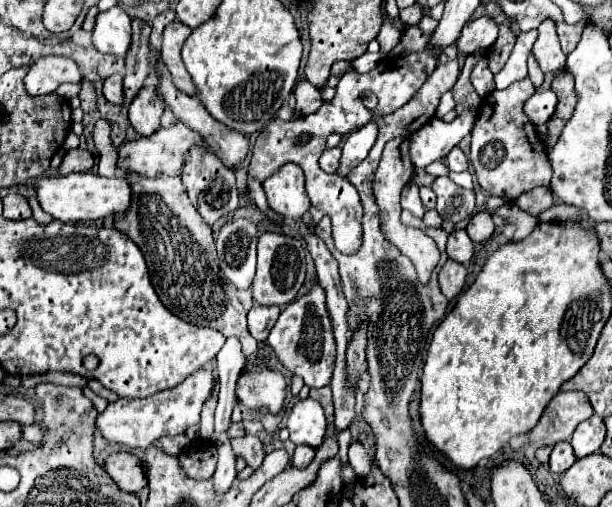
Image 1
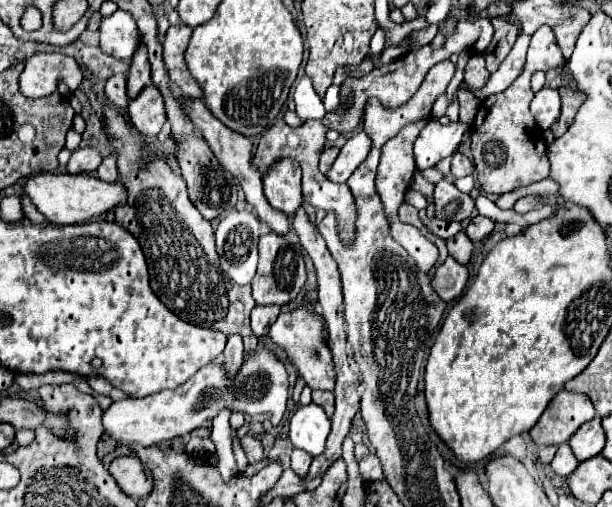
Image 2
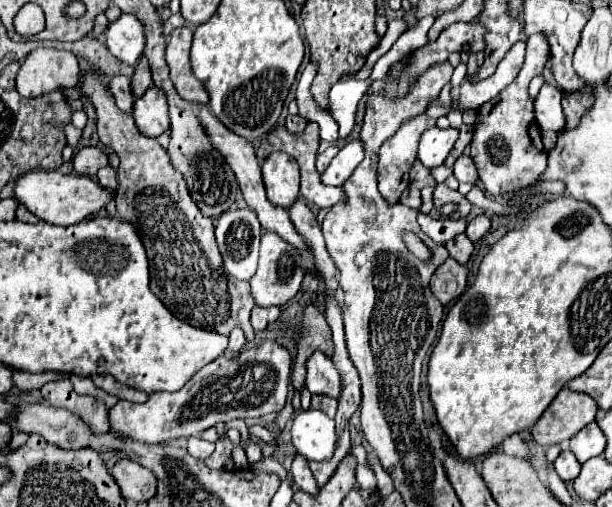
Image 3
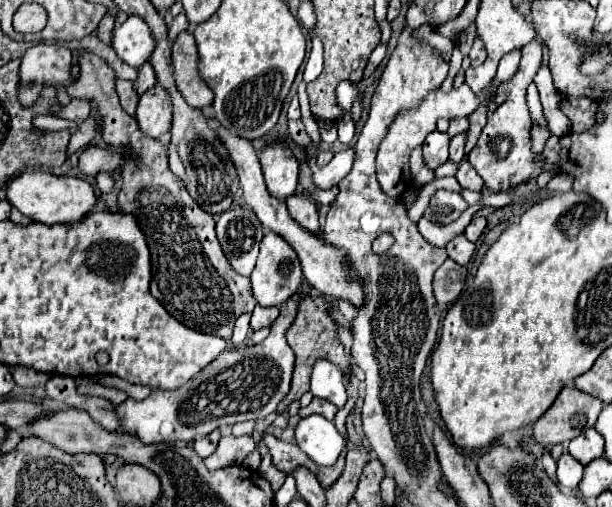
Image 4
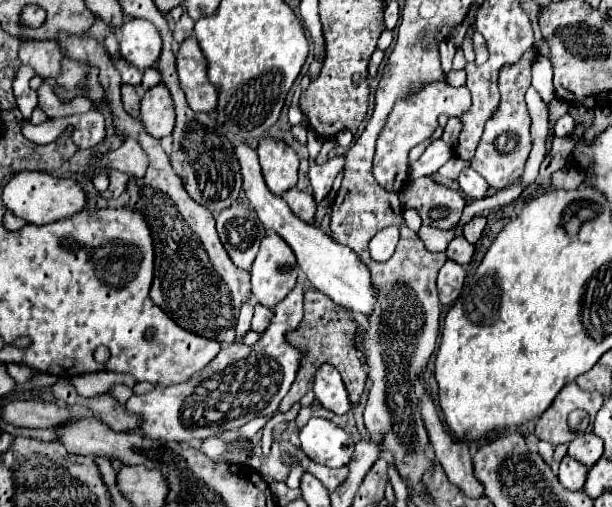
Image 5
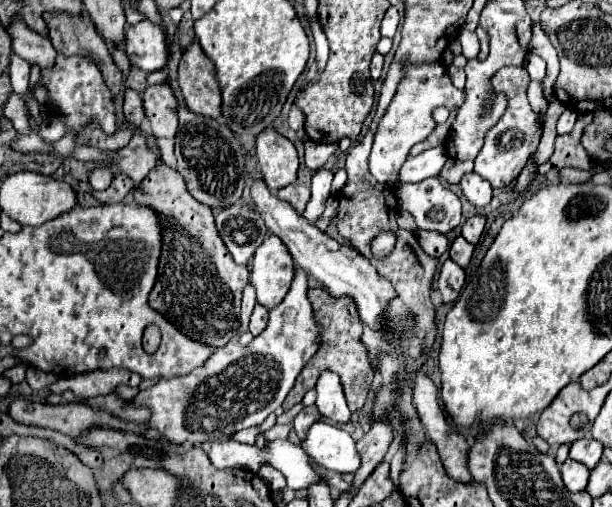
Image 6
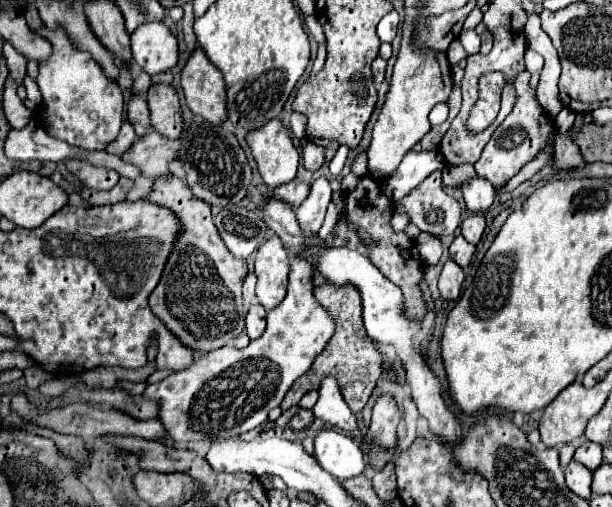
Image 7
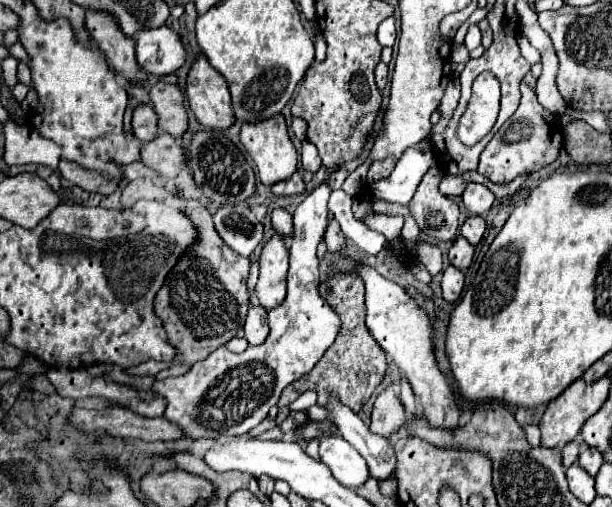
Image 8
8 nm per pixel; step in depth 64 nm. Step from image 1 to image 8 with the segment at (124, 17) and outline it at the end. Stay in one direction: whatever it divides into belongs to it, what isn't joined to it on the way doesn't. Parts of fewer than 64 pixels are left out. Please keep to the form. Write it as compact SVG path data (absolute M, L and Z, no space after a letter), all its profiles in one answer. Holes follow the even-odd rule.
M168 26L144 28L134 36L134 40L138 66L152 78L172 74L184 64L184 46L178 34Z

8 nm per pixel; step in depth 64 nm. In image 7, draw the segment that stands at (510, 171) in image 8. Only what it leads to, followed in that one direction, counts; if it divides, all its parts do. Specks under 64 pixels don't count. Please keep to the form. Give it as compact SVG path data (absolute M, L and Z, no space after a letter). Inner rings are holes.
M526 70L518 72L514 76L514 80L512 80L512 86L516 88L514 108L506 116L506 120L496 128L490 142L482 150L480 160L474 164L476 174L490 180L494 188L502 188L512 176L516 176L520 172L520 168L538 154L538 150L546 144L550 132L554 130L554 124L548 118L548 112L544 108L540 108L540 104L532 98L532 90L530 90L528 80L530 80L530 74Z

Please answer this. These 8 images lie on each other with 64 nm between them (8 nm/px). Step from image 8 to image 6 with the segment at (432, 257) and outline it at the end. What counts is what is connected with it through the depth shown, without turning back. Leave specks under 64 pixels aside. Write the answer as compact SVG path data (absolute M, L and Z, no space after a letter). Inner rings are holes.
M418 230L416 238L418 238L422 250L430 256L442 256L448 250L448 236L444 236L444 234L430 232L430 230Z

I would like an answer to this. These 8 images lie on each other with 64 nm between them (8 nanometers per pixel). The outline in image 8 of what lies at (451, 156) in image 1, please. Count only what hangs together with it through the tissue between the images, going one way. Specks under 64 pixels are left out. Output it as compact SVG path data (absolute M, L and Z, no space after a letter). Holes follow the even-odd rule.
M468 182L462 200L470 214L486 214L494 204L494 194L484 184Z

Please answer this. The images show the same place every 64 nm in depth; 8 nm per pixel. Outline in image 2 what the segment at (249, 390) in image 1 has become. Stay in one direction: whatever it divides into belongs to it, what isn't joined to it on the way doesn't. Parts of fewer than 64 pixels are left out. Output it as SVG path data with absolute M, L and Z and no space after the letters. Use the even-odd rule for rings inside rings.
M260 350L246 354L246 362L232 380L224 380L224 370L220 364L206 364L176 390L162 390L146 398L124 398L120 402L112 402L102 416L102 424L106 428L106 434L122 444L154 446L162 440L172 440L204 426L206 420L214 418L216 412L224 406L250 416L272 414L274 422L280 424L286 410L286 400L288 374L284 364L268 350Z

